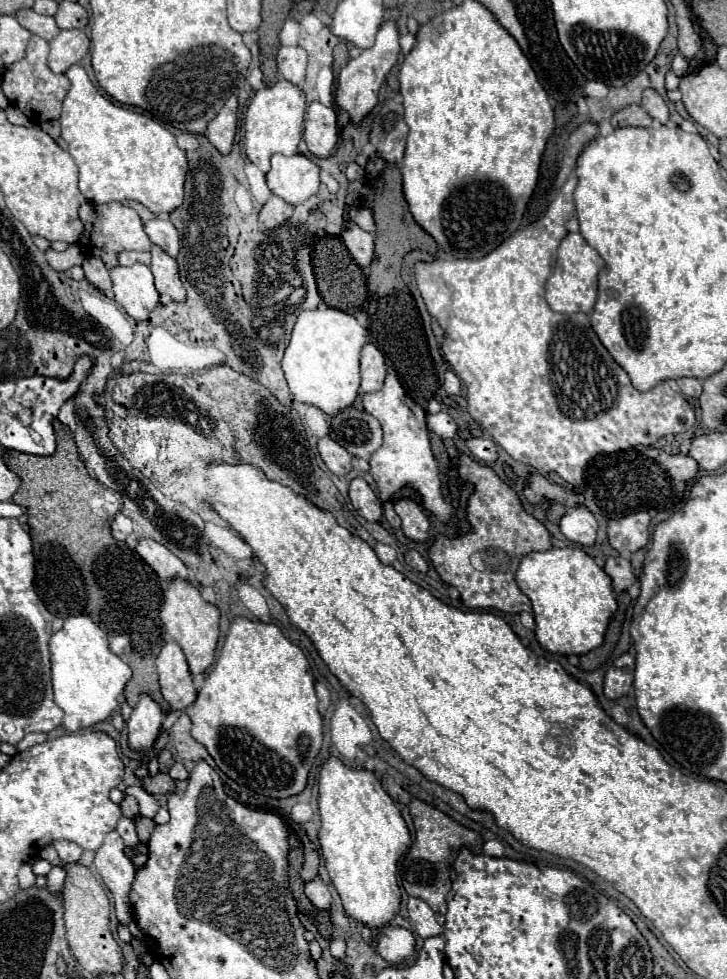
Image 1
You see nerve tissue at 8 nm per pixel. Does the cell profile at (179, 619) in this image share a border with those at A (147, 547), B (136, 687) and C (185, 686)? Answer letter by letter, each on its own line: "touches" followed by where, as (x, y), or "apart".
A: touches (176, 576)
B: touches (159, 612)
C: touches (184, 655)

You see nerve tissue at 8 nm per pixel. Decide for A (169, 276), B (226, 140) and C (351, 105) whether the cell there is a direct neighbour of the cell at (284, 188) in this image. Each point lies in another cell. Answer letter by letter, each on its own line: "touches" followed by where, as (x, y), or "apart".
A: apart
B: apart
C: apart

